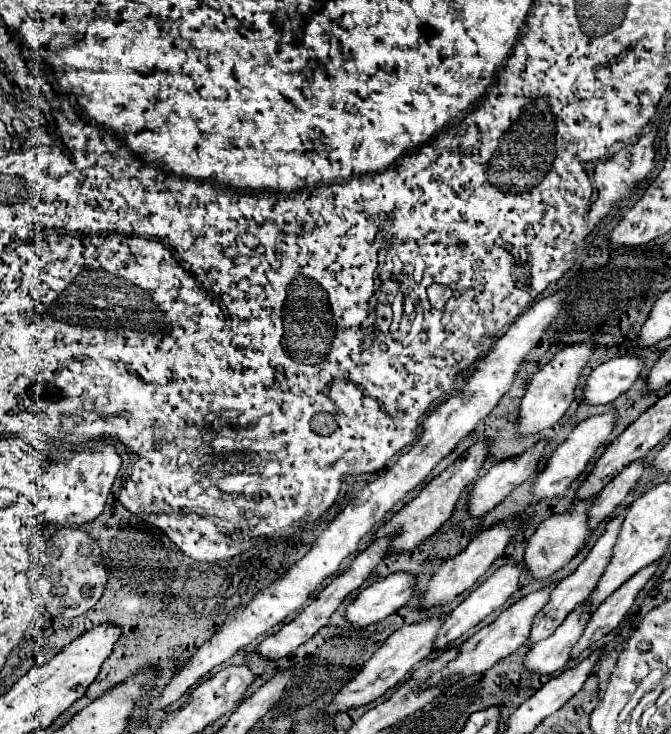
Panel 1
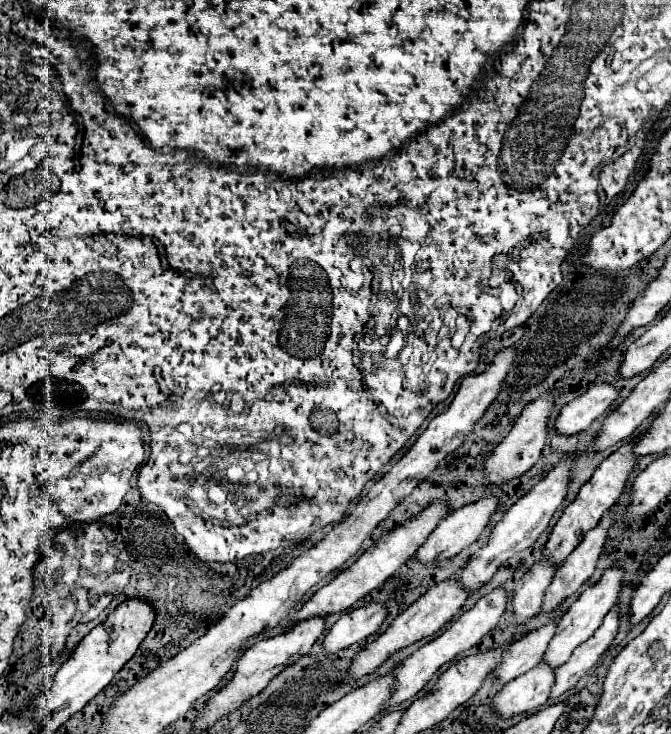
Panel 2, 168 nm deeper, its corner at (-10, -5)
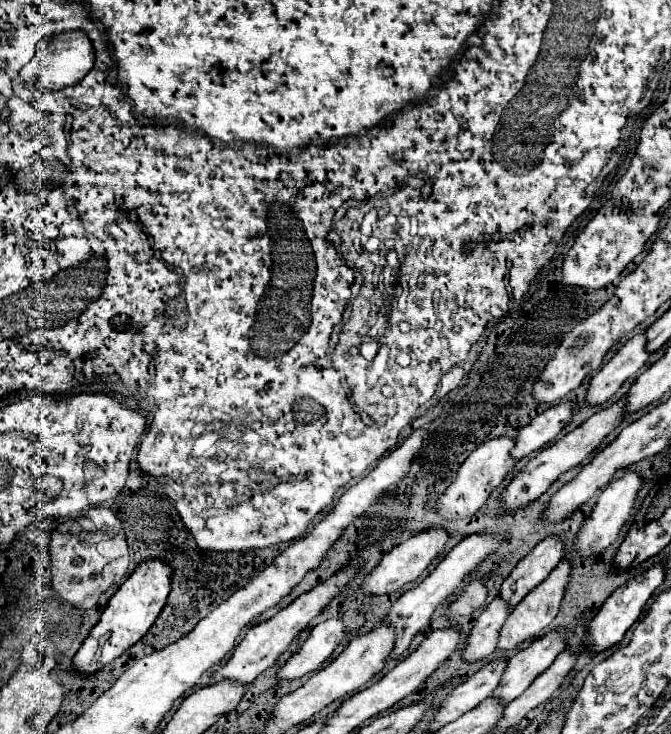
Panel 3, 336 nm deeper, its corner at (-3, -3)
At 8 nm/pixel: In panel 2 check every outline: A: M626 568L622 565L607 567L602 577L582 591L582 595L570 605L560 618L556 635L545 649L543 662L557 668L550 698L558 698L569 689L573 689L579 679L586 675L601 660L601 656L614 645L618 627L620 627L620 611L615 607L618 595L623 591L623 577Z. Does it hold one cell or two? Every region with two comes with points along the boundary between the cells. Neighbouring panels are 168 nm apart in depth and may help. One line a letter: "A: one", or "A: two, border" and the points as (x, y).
A: two, border (614, 607), (603, 617), (593, 633), (558, 668)

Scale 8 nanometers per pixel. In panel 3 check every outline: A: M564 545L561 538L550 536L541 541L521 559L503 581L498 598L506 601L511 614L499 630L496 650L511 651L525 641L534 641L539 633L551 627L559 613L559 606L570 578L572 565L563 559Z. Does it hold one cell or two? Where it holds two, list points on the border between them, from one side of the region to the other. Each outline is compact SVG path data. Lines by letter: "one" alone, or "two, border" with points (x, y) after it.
A: two, border (563, 559), (538, 583), (512, 610)

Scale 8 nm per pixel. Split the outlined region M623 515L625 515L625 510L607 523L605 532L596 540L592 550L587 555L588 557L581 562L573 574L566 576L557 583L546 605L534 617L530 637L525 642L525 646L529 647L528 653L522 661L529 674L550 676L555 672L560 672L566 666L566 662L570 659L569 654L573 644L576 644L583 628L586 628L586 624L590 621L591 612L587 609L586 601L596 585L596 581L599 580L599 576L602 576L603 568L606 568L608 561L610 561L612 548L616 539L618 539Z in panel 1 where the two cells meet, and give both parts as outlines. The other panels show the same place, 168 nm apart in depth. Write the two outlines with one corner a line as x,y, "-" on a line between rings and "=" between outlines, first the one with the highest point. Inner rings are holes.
625,510
621,511
616,518
611,519
607,523
605,532
596,540
592,550
587,555
588,557
581,562
573,574
566,576
557,583
546,605
534,617
530,629
530,637
526,640
525,646
534,647
534,644
540,642
540,640
544,640
554,634
554,631
561,626
563,620
566,620
567,616
570,615
570,612
575,610
580,604
586,603
588,595
596,585
596,581
599,580
599,576
602,576
603,568
606,568
608,561
610,561
612,548
614,547
616,539
618,539
618,531
623,521
623,515
625,515
=
586,603
576,607
554,634
529,647
522,661
525,670
536,676
550,676
563,670
570,659
573,644
578,641
590,618
591,612

